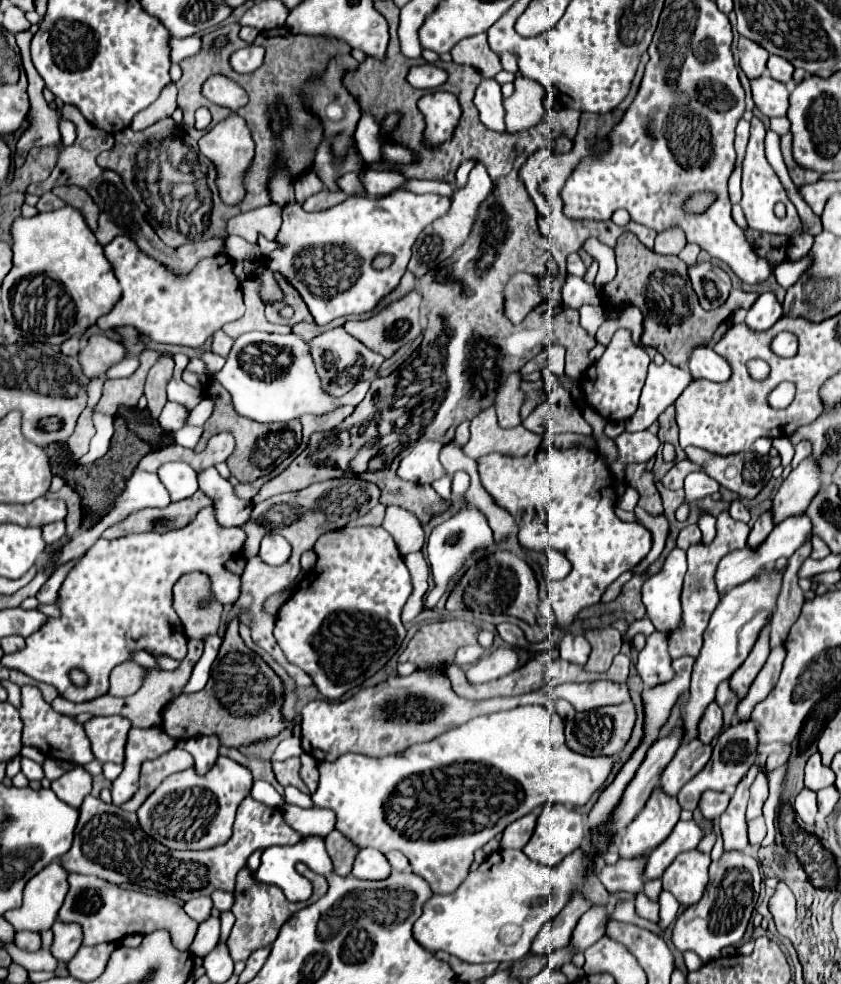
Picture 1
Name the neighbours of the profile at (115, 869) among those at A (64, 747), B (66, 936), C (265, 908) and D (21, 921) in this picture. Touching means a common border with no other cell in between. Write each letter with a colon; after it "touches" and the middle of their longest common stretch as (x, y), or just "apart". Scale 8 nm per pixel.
A: apart
B: apart
C: touches (236, 877)
D: touches (63, 865)

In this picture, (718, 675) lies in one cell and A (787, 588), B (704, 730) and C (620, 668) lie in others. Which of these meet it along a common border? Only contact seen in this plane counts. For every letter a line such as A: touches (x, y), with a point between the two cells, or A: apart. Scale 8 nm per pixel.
A: touches (776, 599)
B: touches (701, 716)
C: apart

